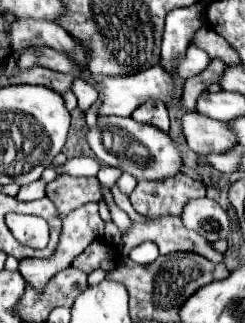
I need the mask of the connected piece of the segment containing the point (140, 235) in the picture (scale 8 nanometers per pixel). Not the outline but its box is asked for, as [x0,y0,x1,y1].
[112,184,224,264]

